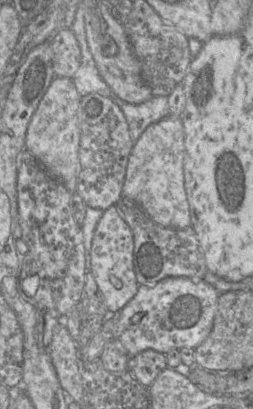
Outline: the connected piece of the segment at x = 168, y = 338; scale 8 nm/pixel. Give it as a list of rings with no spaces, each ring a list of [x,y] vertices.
[[[167,277],[155,285],[139,285],[134,298],[116,315],[115,336],[129,357],[153,349],[167,354],[172,349],[197,348],[209,336],[220,293],[203,279]]]

